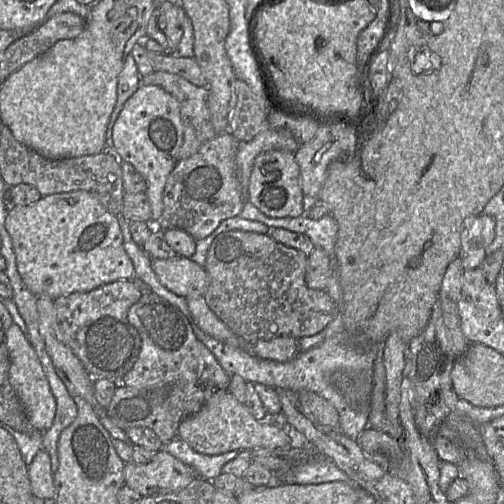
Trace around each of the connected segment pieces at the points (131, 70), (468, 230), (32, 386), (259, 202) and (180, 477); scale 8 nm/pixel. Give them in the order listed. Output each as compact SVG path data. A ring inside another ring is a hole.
M129 53L118 76L116 104L110 116L106 131L106 149L102 151L111 153L118 162L121 162L121 158L113 148L112 128L125 102L140 85L141 77L138 73L134 58L131 53Z
M477 215L463 224L459 257L464 270L480 266L494 237L495 221L488 215Z
M12 324L7 330L6 342L10 359L9 382L23 405L32 426L36 431L44 432L53 423L56 400L43 366L33 346L16 324Z
M270 150L256 157L249 178L247 200L268 217L299 217L304 213L300 170L295 154Z
M159 450L147 463L137 464L132 461L126 462L124 465L124 478L127 486L145 497L177 491L185 488L199 477L190 466L170 453Z

